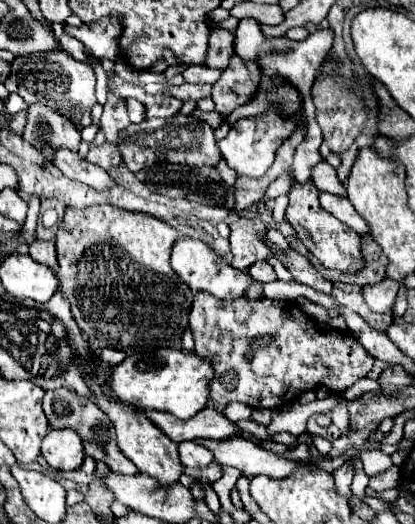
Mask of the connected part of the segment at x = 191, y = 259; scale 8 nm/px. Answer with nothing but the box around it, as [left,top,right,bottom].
[171,237,253,299]

